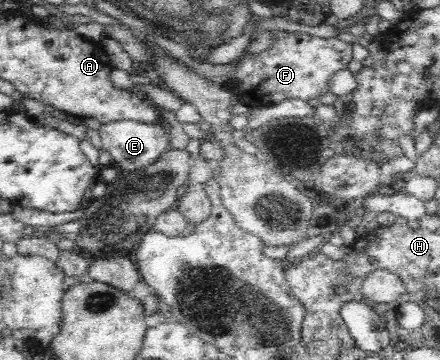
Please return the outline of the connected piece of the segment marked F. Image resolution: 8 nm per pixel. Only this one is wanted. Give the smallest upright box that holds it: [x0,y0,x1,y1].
[220,30,354,107]

